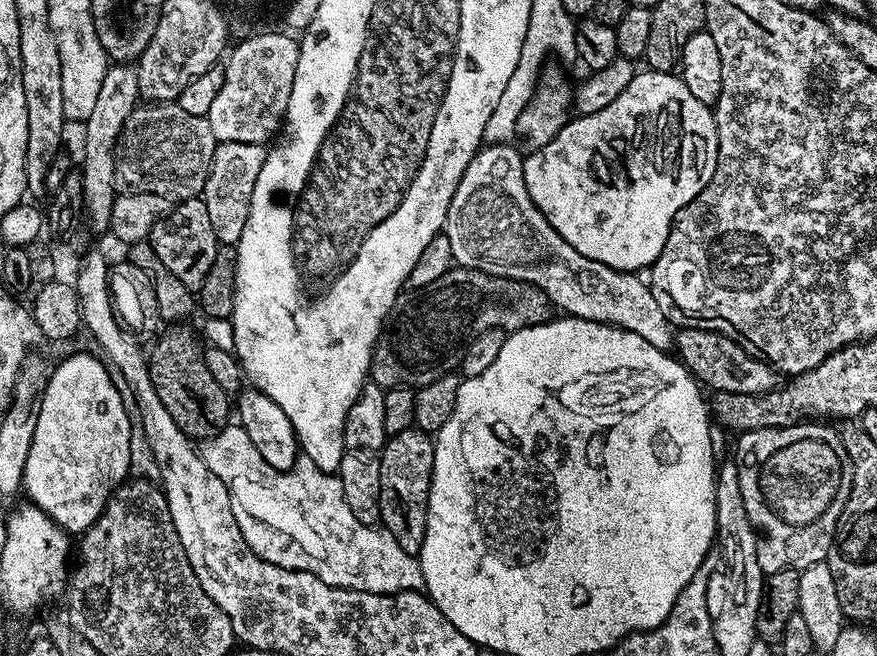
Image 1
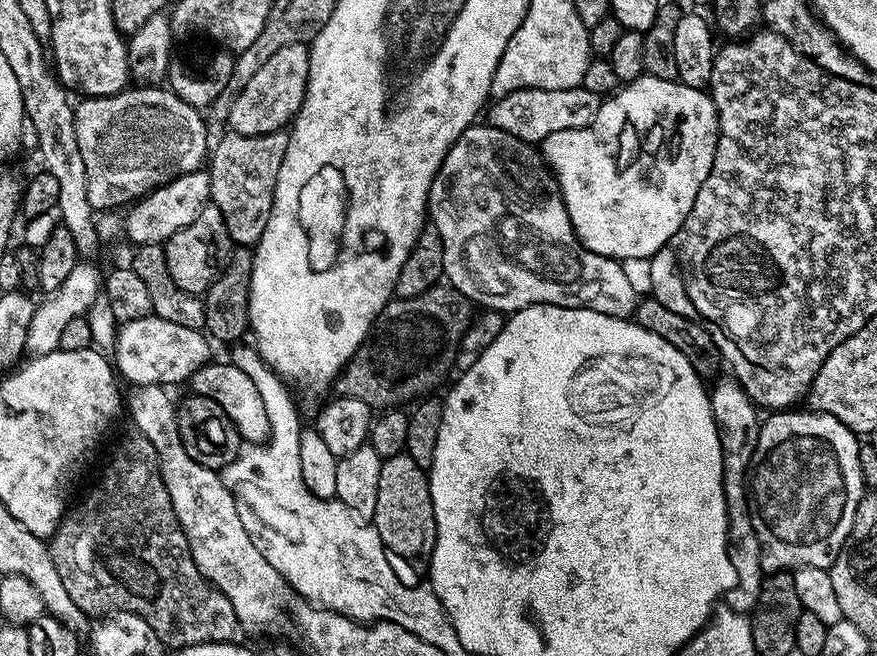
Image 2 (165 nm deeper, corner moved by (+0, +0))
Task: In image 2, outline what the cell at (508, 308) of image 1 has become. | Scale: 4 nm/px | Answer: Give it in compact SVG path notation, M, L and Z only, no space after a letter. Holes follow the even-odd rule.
M437 286L417 296L405 300L393 298L372 323L368 337L358 346L358 350L348 360L346 367L334 381L337 397L349 396L366 402L374 410L388 410L400 406L403 400L415 401L423 397L431 388L436 388L444 380L448 371L453 371L454 357L460 340L474 319L473 305L451 286Z

